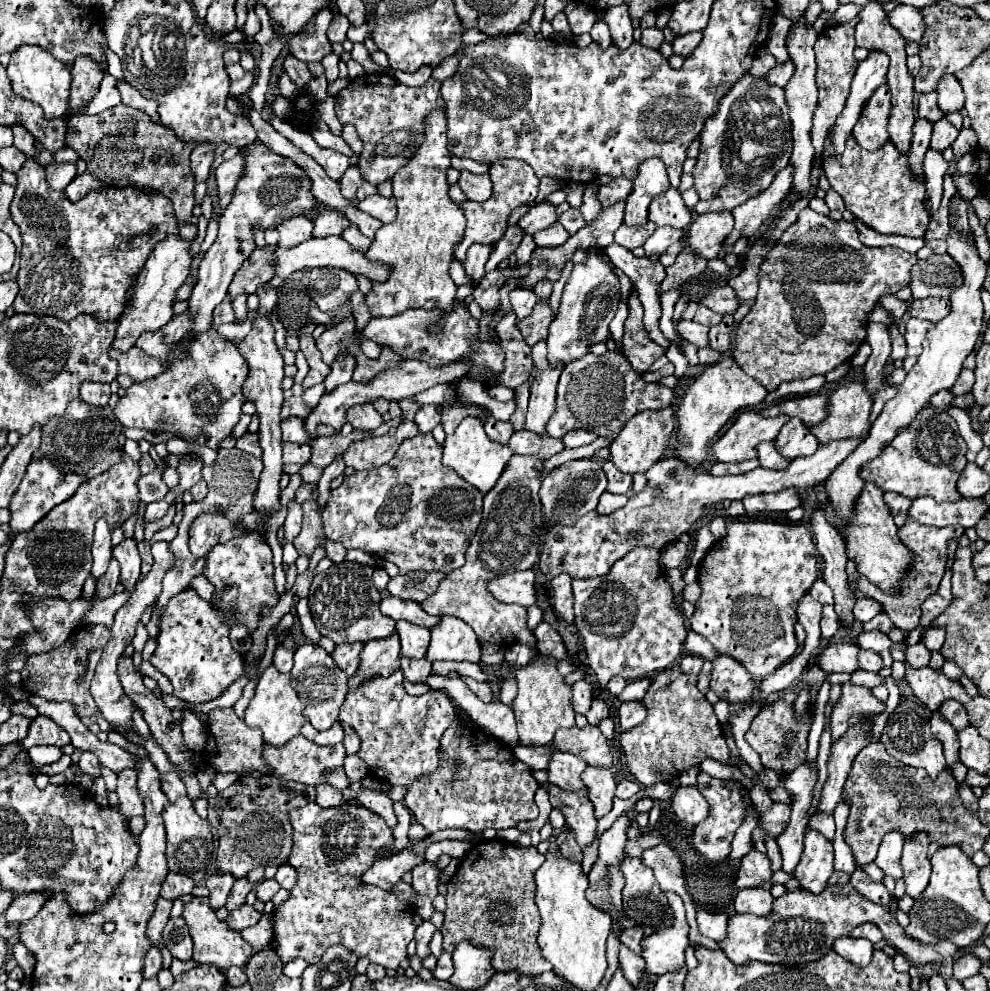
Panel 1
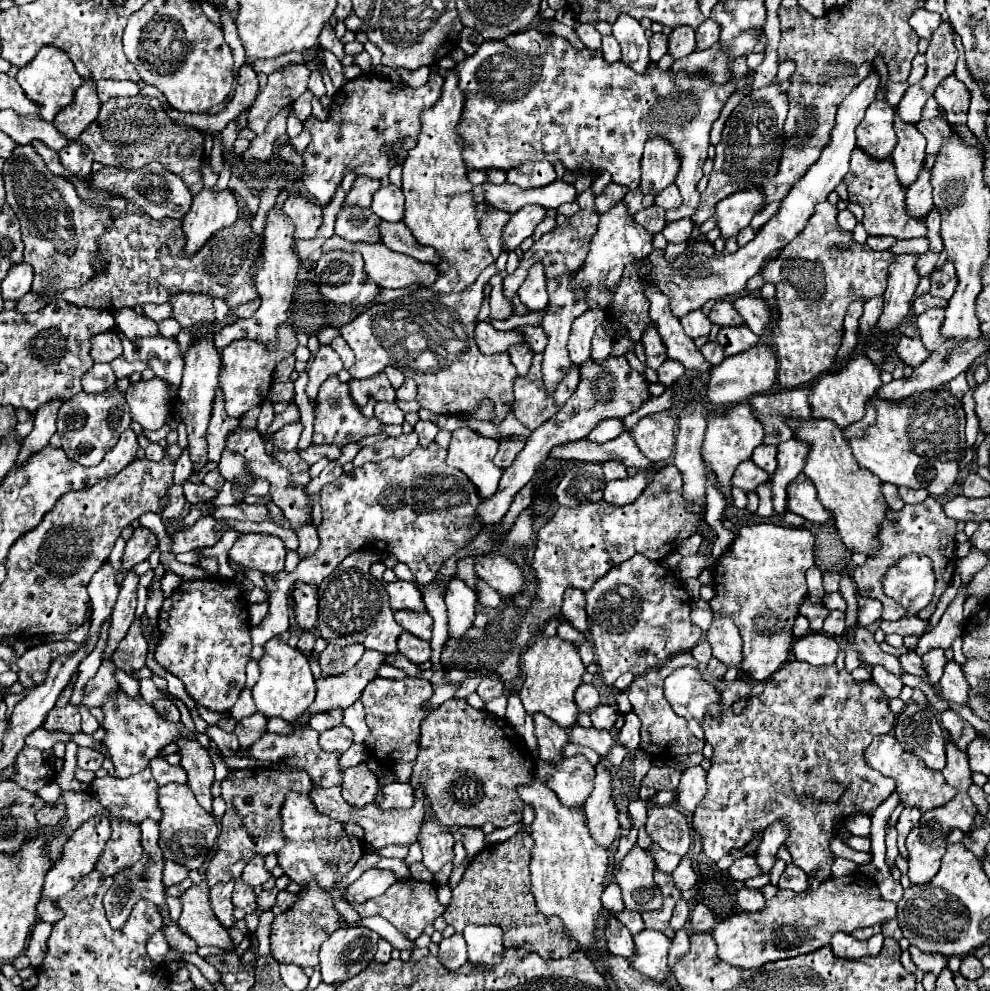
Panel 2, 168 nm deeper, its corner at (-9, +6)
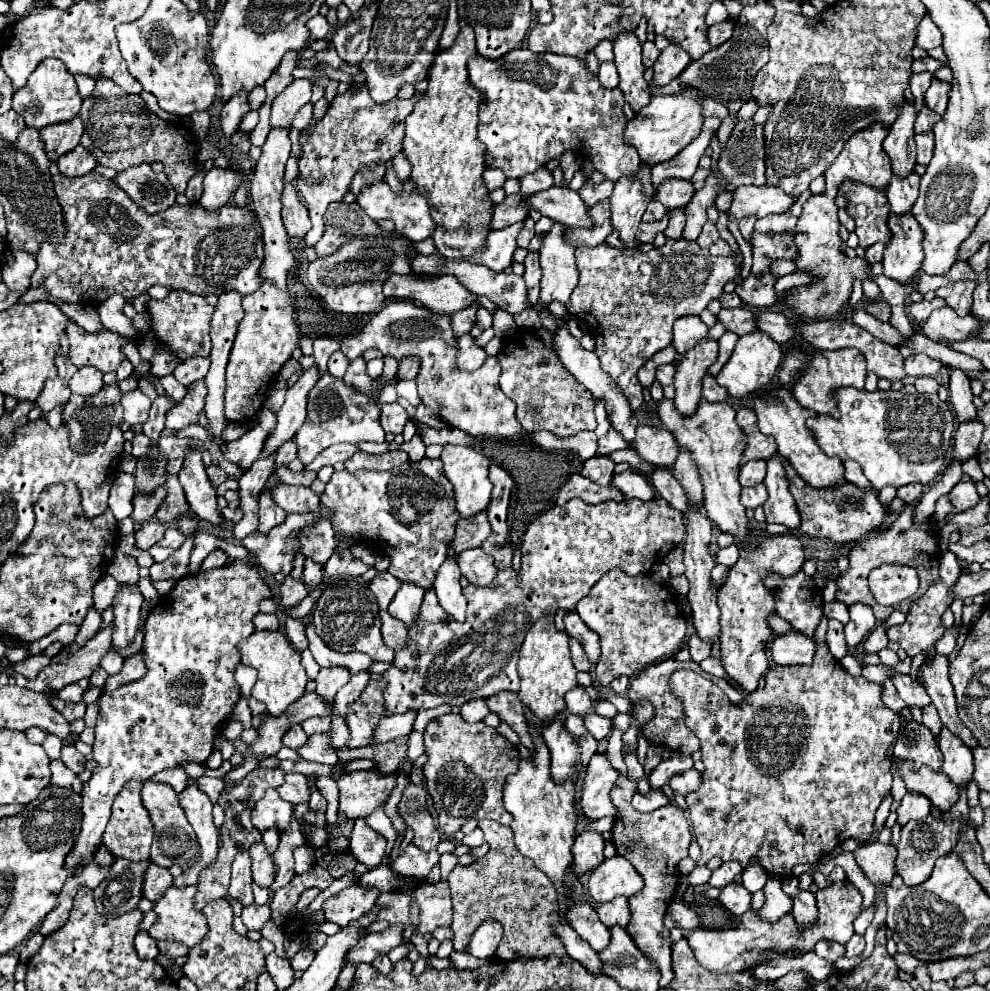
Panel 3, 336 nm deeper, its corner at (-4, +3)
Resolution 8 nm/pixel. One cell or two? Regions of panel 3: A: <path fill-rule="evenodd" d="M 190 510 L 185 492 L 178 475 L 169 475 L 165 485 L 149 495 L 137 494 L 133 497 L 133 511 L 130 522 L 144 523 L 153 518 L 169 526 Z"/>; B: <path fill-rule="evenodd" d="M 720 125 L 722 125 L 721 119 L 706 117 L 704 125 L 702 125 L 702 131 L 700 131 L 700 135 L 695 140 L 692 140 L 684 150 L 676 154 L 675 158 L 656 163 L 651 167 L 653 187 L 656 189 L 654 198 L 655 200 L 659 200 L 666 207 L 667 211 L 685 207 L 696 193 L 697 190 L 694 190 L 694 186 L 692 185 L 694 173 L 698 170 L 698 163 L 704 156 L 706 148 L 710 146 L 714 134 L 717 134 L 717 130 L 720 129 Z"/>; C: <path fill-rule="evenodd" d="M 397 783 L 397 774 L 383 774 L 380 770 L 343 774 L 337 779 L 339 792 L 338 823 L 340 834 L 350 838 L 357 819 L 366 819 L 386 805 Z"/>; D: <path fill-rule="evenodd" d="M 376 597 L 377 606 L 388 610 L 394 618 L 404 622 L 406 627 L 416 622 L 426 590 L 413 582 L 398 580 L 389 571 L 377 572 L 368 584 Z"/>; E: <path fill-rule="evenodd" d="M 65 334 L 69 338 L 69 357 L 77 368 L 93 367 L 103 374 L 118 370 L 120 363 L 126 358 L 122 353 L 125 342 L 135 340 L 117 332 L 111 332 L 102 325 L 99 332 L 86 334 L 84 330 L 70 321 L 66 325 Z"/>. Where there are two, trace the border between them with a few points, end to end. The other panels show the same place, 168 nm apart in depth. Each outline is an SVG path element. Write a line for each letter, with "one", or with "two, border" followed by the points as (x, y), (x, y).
A: two, border (165, 484), (165, 498), (157, 508), (154, 517)
B: two, border (691, 180), (666, 177), (656, 189)
C: one
D: two, border (402, 581), (391, 598), (387, 609)
E: one

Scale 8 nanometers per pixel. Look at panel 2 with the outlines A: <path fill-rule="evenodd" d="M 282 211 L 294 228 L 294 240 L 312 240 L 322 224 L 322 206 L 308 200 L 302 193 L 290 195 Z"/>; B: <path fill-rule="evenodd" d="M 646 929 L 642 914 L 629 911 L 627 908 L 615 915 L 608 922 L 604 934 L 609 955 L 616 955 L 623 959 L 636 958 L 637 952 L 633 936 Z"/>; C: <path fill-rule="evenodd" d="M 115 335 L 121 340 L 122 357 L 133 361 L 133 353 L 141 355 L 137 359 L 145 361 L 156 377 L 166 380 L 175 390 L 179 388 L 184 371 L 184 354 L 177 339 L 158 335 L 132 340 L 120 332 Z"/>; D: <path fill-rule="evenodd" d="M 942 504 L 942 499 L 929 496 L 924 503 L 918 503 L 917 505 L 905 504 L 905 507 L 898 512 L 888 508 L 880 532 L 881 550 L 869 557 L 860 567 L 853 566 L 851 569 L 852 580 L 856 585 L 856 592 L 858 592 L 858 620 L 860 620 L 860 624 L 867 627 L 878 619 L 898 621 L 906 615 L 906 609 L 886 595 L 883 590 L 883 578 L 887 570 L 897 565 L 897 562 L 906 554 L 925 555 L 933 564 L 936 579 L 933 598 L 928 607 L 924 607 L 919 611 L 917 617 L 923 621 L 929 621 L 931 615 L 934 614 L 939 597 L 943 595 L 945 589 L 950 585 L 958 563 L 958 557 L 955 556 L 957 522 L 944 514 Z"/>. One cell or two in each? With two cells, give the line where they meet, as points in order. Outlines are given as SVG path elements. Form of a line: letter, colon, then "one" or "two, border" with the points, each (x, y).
A: one
B: two, border (614, 917), (624, 926), (632, 936)
C: one
D: two, border (858, 595), (861, 594), (875, 598), (881, 604), (881, 618)

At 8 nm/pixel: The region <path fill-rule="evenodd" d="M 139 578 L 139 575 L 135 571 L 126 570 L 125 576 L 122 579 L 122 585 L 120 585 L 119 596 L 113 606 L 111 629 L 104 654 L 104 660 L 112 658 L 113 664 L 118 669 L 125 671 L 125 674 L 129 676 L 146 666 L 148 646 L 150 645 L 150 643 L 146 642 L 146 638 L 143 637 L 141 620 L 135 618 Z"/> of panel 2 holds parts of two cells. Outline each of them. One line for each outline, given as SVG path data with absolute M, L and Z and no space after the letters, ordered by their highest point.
M126 570L120 585L119 596L113 606L111 616L111 629L109 639L105 648L104 660L112 658L113 652L127 635L127 630L134 623L135 609L137 606L137 589L139 575L132 570Z
M139 618L135 619L130 629L127 630L127 635L119 643L112 656L113 664L129 676L146 666L150 643L146 642L146 638L143 637L141 626L141 620Z

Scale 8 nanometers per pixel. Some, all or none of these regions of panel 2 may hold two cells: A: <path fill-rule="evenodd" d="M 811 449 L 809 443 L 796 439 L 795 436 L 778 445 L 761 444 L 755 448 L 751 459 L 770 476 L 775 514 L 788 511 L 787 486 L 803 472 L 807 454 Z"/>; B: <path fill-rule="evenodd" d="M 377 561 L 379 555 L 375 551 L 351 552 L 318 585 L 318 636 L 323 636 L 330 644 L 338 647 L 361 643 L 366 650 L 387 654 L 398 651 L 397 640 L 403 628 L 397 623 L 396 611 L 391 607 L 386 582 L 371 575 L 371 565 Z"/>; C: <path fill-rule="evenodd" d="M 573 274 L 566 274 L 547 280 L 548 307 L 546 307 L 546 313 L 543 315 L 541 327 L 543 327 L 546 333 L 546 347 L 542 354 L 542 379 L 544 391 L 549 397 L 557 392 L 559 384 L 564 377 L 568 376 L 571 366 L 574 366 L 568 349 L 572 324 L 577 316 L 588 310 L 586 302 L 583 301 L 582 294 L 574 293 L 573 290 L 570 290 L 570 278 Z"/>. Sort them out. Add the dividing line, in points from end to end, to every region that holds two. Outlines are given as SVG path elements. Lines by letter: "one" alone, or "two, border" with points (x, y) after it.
A: two, border (777, 445), (776, 468), (770, 476)
B: one
C: one

